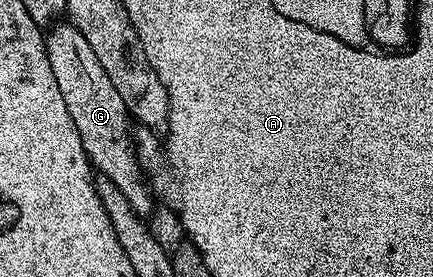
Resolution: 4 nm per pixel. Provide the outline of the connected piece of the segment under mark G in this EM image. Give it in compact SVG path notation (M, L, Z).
M69 21L55 22L45 32L44 42L48 65L52 65L52 77L56 77L60 93L64 93L64 105L68 105L68 113L72 113L72 122L76 125L76 133L80 133L84 153L90 158L97 174L110 179L112 185L116 185L116 189L124 193L137 215L149 216L152 191L147 180L146 183L142 180L142 167L138 164L138 155L134 152L133 145L130 144L130 112L124 101L120 101L116 85L108 81L108 73L104 73L100 61L96 61L92 45L84 41L84 33L80 33L80 29L76 29Z

